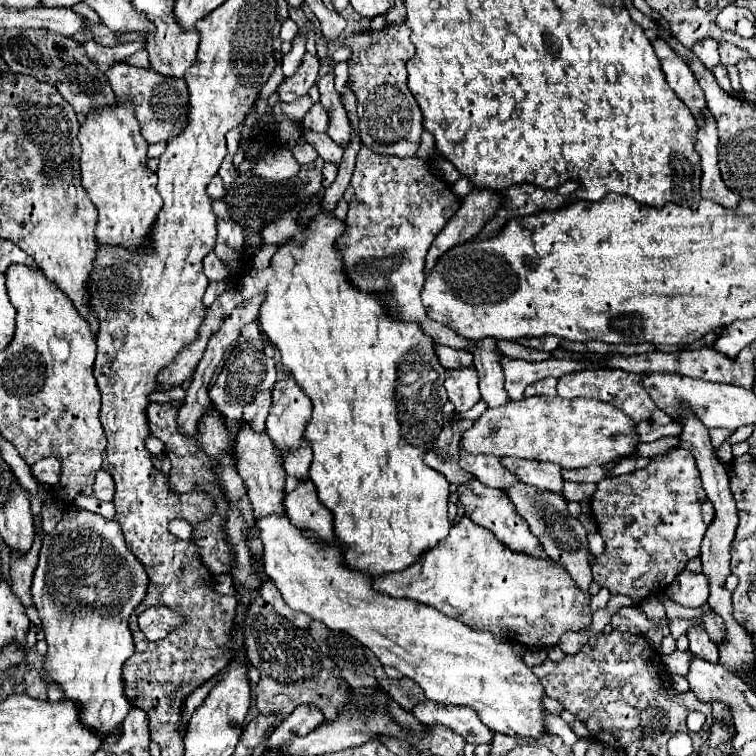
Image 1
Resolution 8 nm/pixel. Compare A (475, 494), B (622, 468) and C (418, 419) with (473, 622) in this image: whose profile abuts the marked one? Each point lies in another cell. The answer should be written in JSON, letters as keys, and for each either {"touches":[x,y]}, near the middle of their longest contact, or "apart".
{"A":{"touches":[500,540]},"B":"apart","C":{"touches":[416,560]}}

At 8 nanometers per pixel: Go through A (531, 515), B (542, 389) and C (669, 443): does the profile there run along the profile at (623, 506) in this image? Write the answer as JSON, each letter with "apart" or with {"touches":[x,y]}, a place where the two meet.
{"A":{"touches":[591,573]},"B":"apart","C":{"touches":[666,452]}}

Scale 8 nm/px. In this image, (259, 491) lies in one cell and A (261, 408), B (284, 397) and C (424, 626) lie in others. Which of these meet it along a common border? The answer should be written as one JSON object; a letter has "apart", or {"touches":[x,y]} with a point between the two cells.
{"A":{"touches":[251,427]},"B":{"touches":[273,443]},"C":{"touches":[270,514]}}

